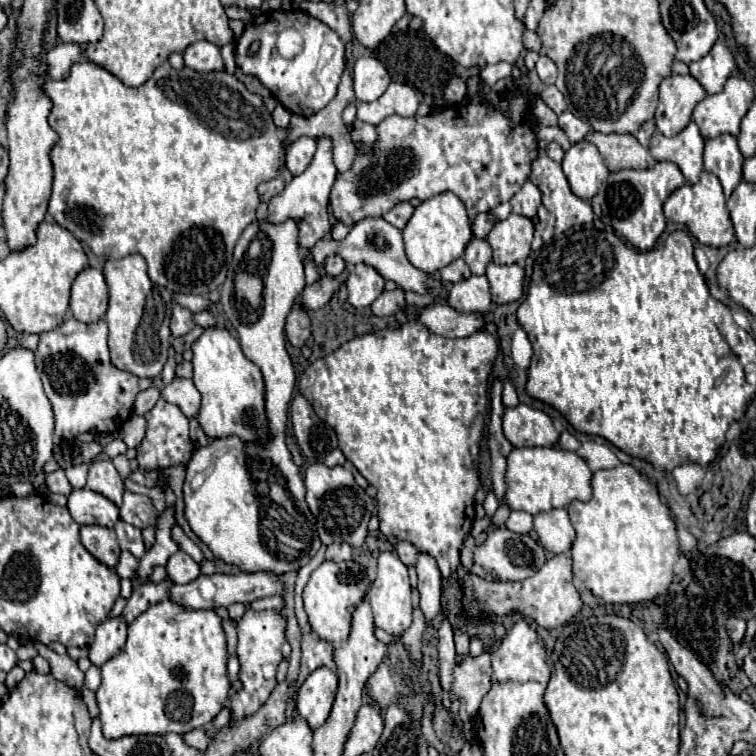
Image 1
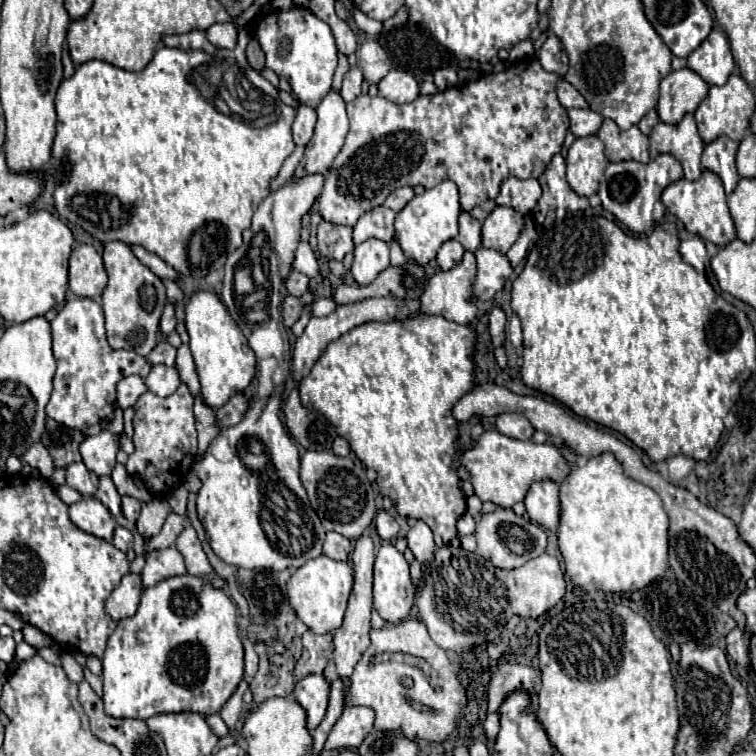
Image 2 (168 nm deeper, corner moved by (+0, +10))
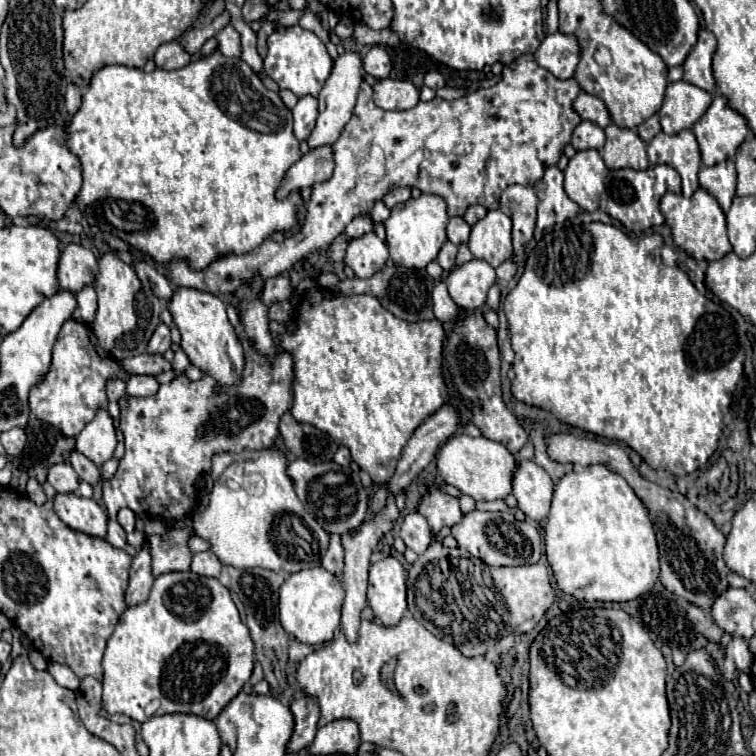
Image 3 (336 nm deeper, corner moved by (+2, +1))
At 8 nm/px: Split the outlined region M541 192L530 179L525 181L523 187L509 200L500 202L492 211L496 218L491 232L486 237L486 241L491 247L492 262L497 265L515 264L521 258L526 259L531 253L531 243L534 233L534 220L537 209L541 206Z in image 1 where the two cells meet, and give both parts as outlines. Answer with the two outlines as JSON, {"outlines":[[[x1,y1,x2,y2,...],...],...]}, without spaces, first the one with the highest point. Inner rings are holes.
{"outlines":[[[530,179,525,181,523,187,509,200,500,202,492,211,496,221,505,220,511,213,523,215,526,218,535,220,537,209,541,206,541,192]],[[511,213,505,220,496,221,486,241,491,247,492,262,497,265,515,264,531,253,534,220]]]}

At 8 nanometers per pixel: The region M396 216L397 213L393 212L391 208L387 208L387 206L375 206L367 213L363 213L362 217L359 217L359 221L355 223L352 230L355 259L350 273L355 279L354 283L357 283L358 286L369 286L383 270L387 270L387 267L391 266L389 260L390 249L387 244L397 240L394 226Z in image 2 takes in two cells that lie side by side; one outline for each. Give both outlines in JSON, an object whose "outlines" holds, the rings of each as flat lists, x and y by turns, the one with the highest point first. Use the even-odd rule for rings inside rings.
{"outlines":[[[384,205,375,206,367,213,363,213,352,230,354,247,359,246,369,238,379,239,386,244,397,240,394,226,396,216,397,213]],[[369,238,354,247,354,260,350,273,358,286,369,286,375,278,391,266,389,246,376,238]]]}

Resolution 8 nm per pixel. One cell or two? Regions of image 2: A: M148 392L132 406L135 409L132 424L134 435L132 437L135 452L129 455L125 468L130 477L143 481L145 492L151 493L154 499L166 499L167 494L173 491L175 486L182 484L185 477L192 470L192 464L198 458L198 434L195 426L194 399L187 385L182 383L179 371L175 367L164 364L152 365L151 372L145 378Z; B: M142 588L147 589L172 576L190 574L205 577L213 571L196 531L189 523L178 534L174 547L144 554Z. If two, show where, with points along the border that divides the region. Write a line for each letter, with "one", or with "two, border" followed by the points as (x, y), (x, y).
A: two, border (182, 383), (166, 396), (148, 391)
B: two, border (174, 547), (183, 558), (186, 572)

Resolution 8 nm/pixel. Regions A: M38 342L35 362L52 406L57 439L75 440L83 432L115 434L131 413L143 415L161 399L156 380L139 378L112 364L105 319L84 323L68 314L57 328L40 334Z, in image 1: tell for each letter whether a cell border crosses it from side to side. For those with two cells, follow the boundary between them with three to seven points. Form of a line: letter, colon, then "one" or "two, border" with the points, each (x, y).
A: two, border (156, 383), (143, 389), (134, 398), (132, 401), (133, 412)

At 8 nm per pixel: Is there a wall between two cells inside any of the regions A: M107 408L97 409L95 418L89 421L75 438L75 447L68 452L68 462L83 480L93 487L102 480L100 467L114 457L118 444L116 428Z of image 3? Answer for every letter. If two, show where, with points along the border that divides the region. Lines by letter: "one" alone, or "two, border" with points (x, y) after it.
A: two, border (73, 448), (89, 458), (99, 468)

